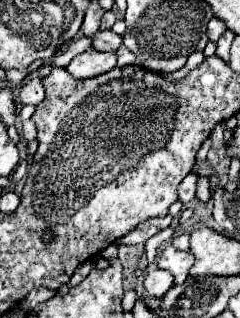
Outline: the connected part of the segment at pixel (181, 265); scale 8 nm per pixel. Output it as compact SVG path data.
M167 245L163 249L159 261L157 261L157 267L169 271L173 275L173 279L175 279L175 285L177 285L177 283L185 283L193 261L195 259L193 259L193 255L189 251L183 253L183 251L177 251L173 245Z

